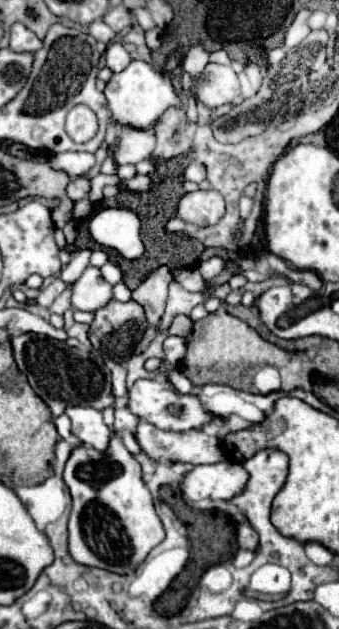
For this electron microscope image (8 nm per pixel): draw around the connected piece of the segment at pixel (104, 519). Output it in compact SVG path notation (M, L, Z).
M117 434L111 438L109 448L105 452L83 444L73 448L65 464L63 480L73 496L73 508L69 518L69 552L79 564L97 566L117 574L129 574L145 560L151 548L155 548L165 538L163 524L153 508L151 492L141 480L141 466L133 458L133 454L123 446L123 440Z

